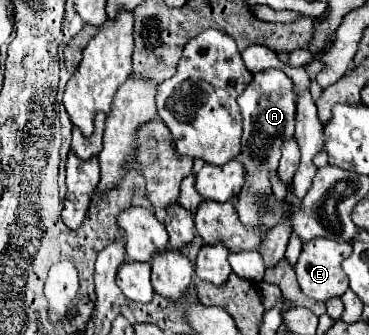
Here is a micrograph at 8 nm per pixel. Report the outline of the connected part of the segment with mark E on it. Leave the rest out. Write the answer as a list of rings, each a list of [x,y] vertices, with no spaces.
[[[324,237],[312,239],[303,247],[301,257],[295,265],[295,273],[297,273],[297,281],[301,291],[315,299],[315,301],[329,301],[331,297],[341,297],[347,289],[349,289],[349,279],[345,277],[341,263],[345,257],[349,257],[353,249],[351,242],[337,242]]]

